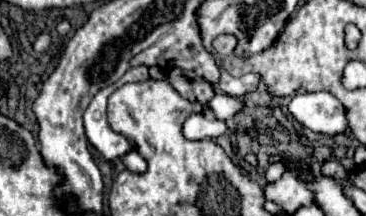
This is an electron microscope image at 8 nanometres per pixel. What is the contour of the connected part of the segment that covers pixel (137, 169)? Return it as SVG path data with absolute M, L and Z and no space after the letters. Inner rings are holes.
M137 151L125 153L125 155L123 155L123 163L125 163L125 167L127 167L129 171L133 171L133 173L143 173L143 171L147 169L145 159L143 159Z

